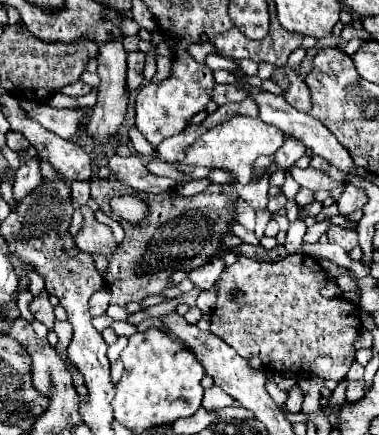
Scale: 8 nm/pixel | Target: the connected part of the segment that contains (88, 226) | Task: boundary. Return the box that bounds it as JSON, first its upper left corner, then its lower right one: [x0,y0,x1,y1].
[74,206,118,258]

